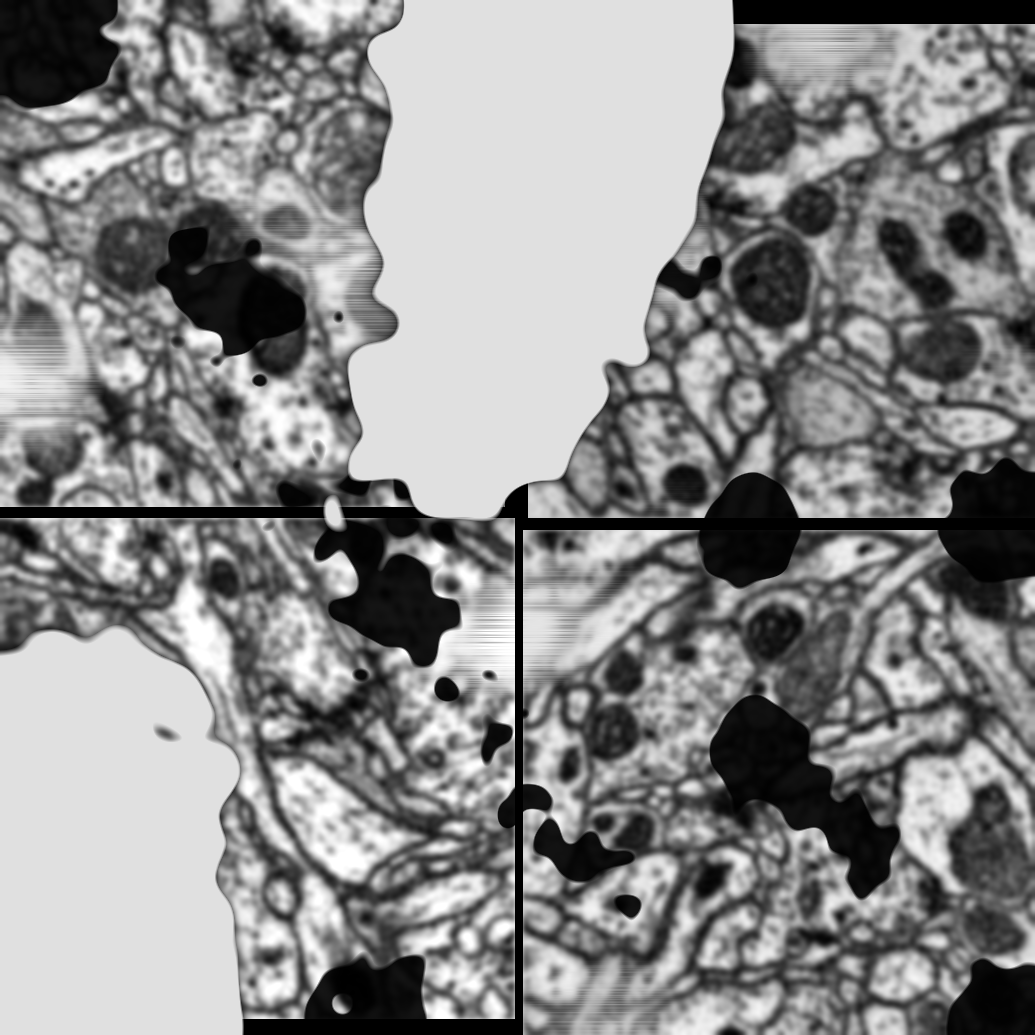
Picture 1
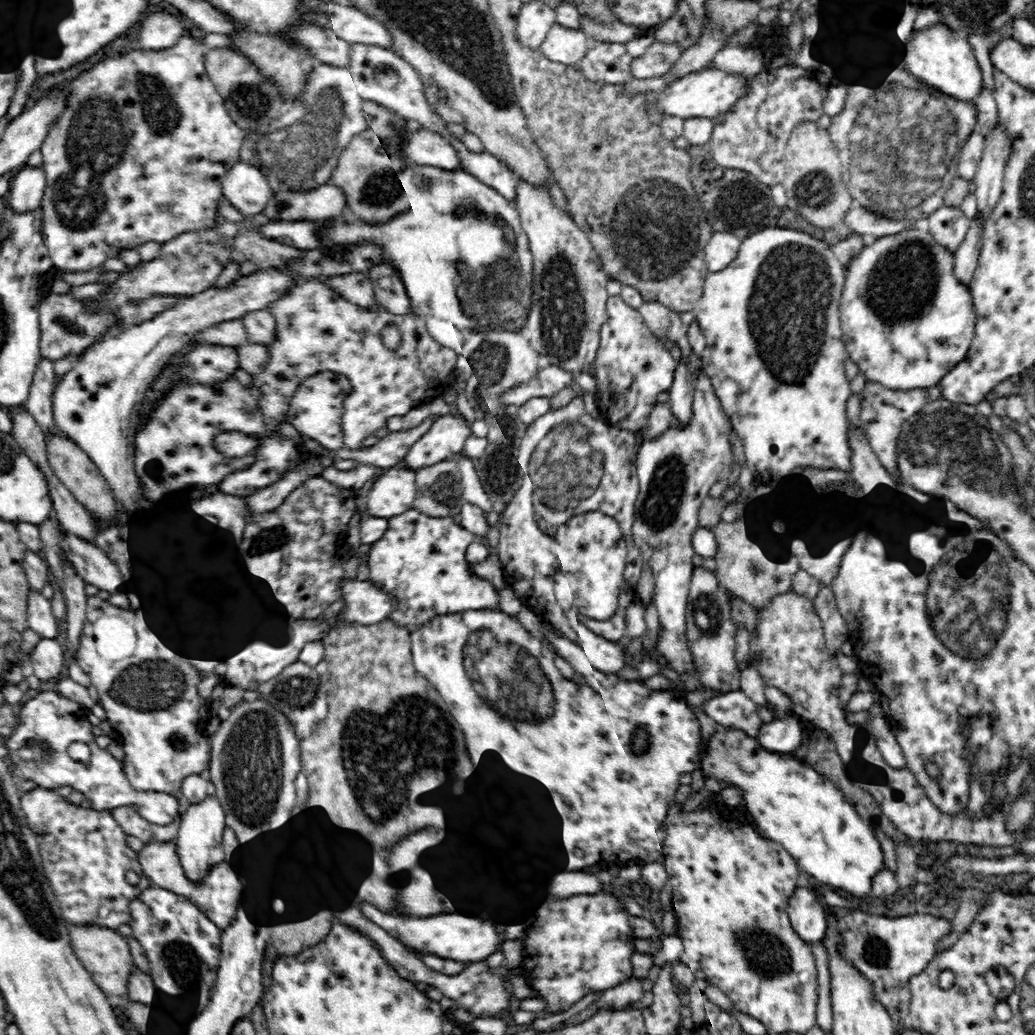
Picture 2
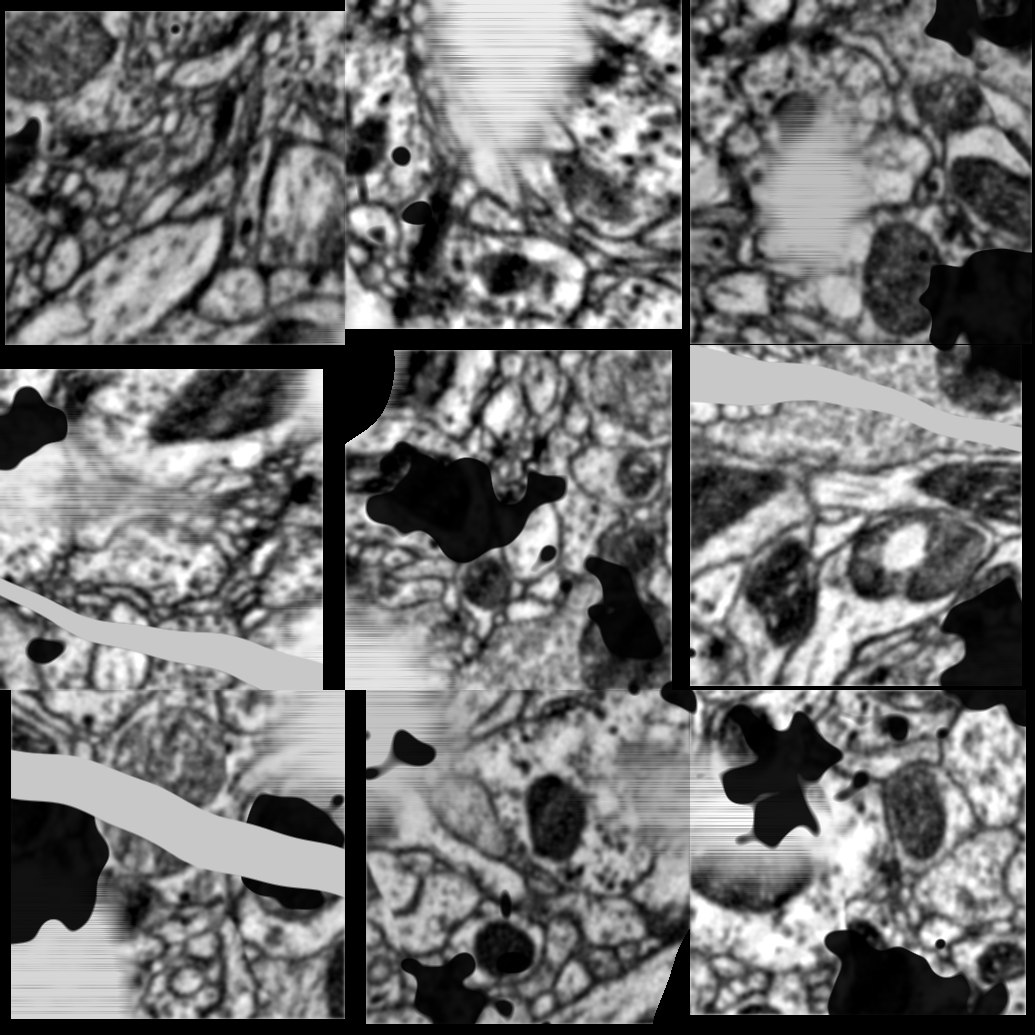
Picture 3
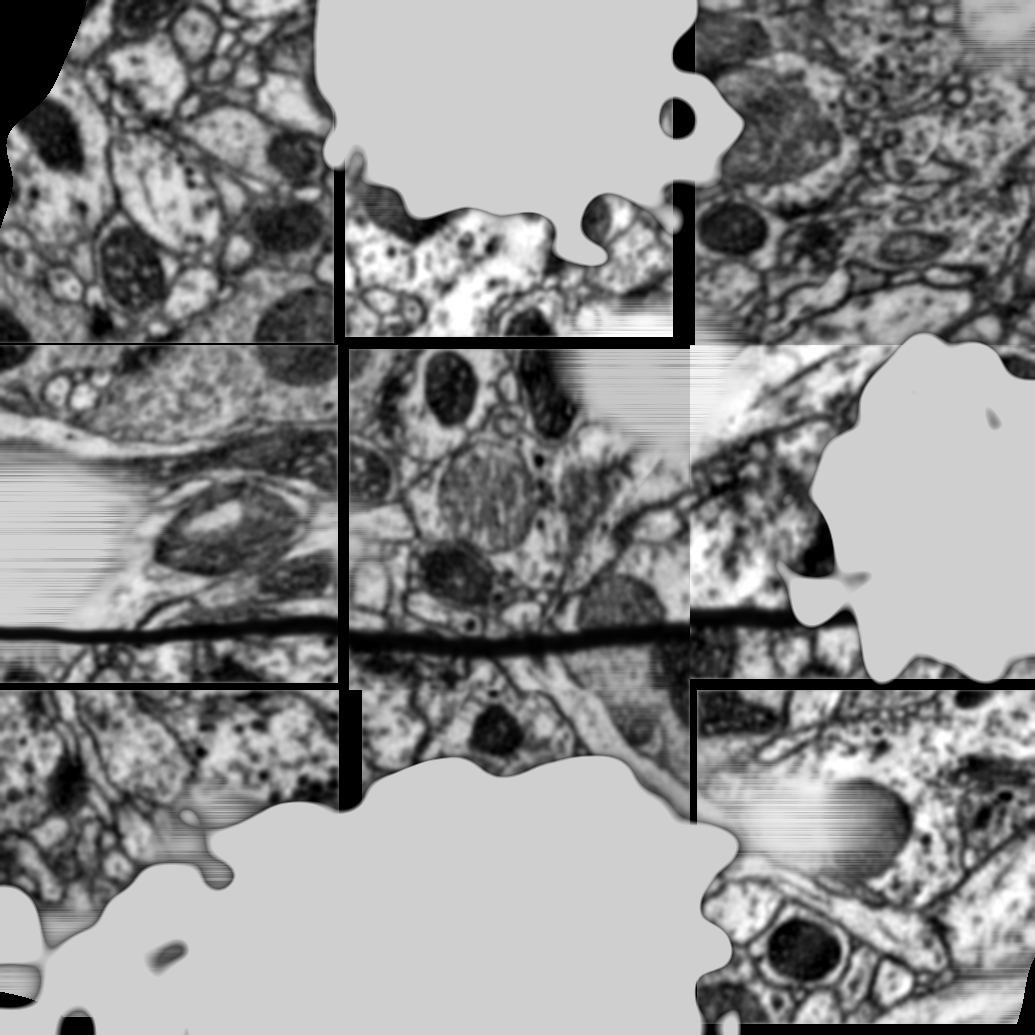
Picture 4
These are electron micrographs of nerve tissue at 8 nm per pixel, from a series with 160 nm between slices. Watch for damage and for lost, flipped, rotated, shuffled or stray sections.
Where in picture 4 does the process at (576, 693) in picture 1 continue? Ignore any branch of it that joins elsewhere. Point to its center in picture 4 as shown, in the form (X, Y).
(26, 853)

